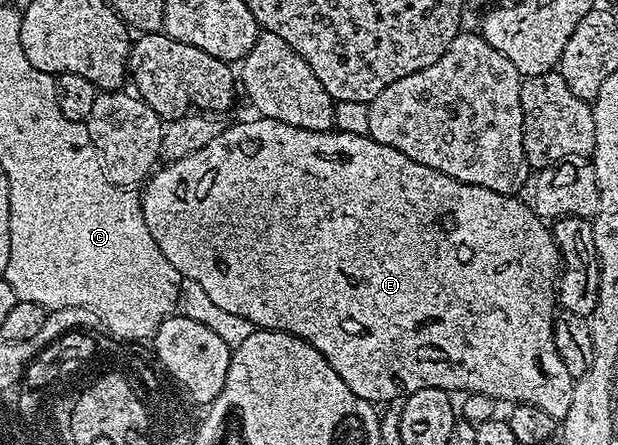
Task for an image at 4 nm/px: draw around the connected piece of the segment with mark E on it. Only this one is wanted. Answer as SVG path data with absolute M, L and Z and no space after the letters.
M252 119L245 120L242 124L233 124L230 128L229 125L222 127L221 133L215 138L211 138L211 142L207 142L207 146L203 146L203 150L195 150L195 154L187 154L187 158L179 158L158 167L149 179L144 181L143 189L145 188L145 192L142 191L140 197L143 206L143 218L147 218L147 230L151 230L151 238L155 238L155 246L159 246L159 250L163 250L163 258L167 258L167 262L171 262L171 266L175 266L175 270L182 278L191 282L199 282L199 286L203 286L204 292L222 310L227 310L230 314L240 314L243 318L247 318L247 322L251 322L254 329L266 328L272 332L286 332L292 336L303 338L311 346L315 346L315 350L319 350L319 354L323 354L323 358L327 358L331 370L335 370L335 374L339 374L339 378L343 378L343 382L347 382L351 394L368 400L374 406L380 405L380 400L398 399L397 401L400 401L402 398L410 396L415 390L438 388L450 394L458 394L457 392L461 392L460 394L470 392L483 394L498 402L506 400L509 406L518 404L539 406L539 410L551 414L551 418L555 418L559 422L564 421L567 410L571 407L571 394L573 393L575 378L569 373L567 366L563 366L563 362L559 358L559 350L555 350L555 338L553 337L553 321L559 308L557 277L561 270L561 255L553 237L552 227L542 220L526 201L524 204L520 200L522 198L520 195L504 196L503 194L495 194L495 190L487 190L483 186L459 182L439 170L431 170L431 166L423 166L419 162L407 158L407 154L399 154L399 150L395 150L391 146L383 146L379 142L375 142L369 136L347 134L336 130L316 132L315 130L303 130L299 126L287 126L287 122L279 122L278 120Z

